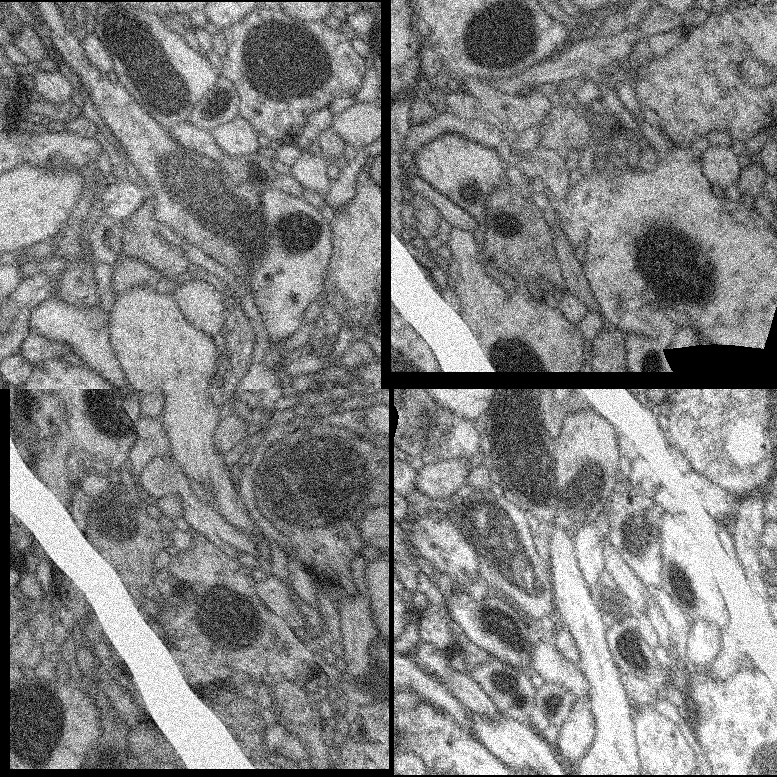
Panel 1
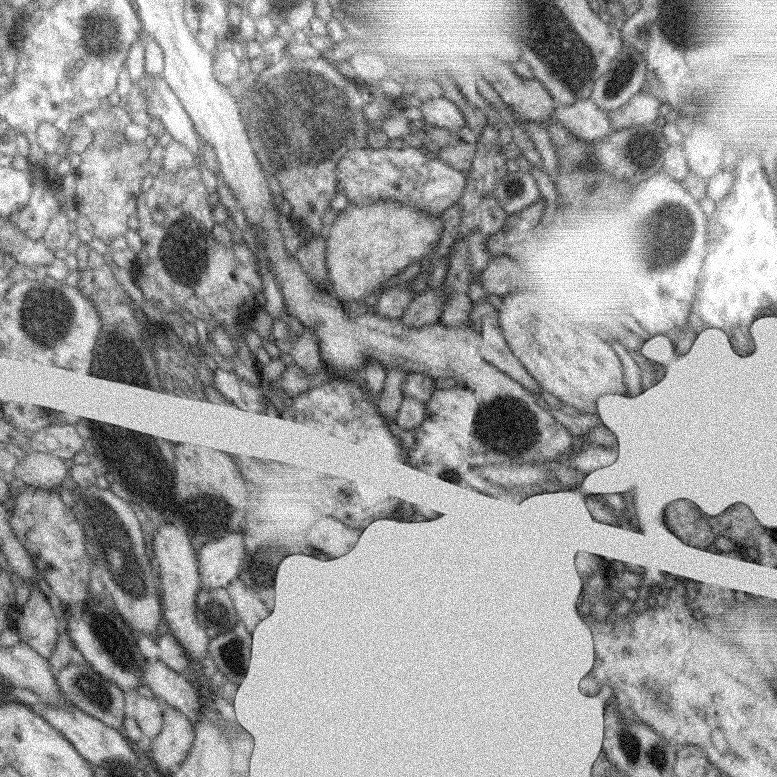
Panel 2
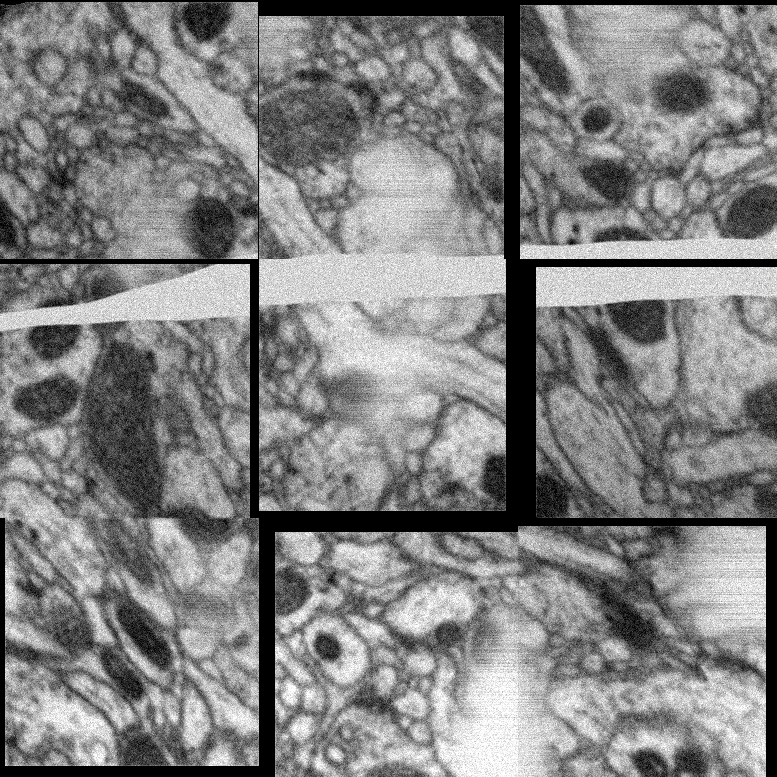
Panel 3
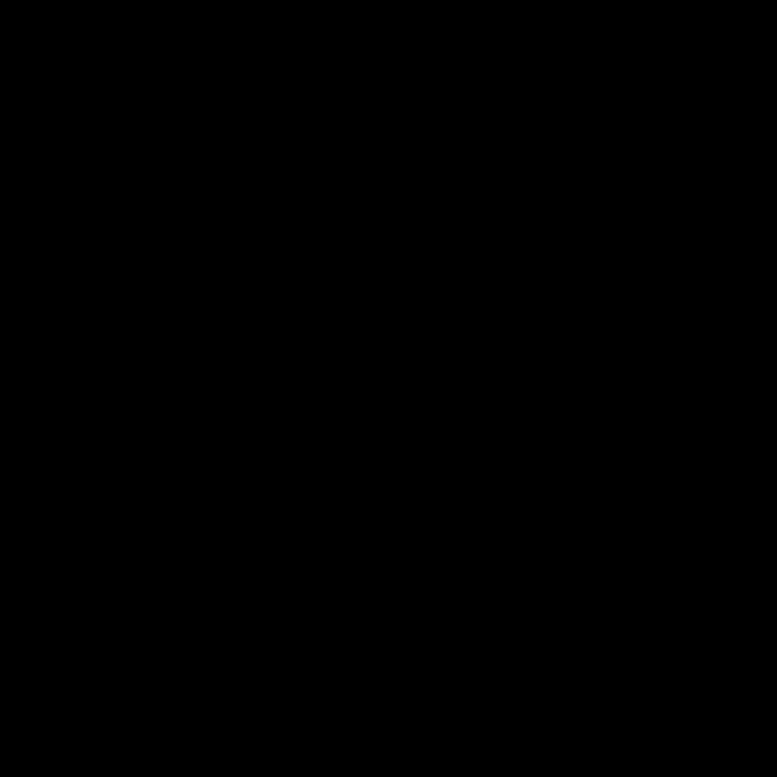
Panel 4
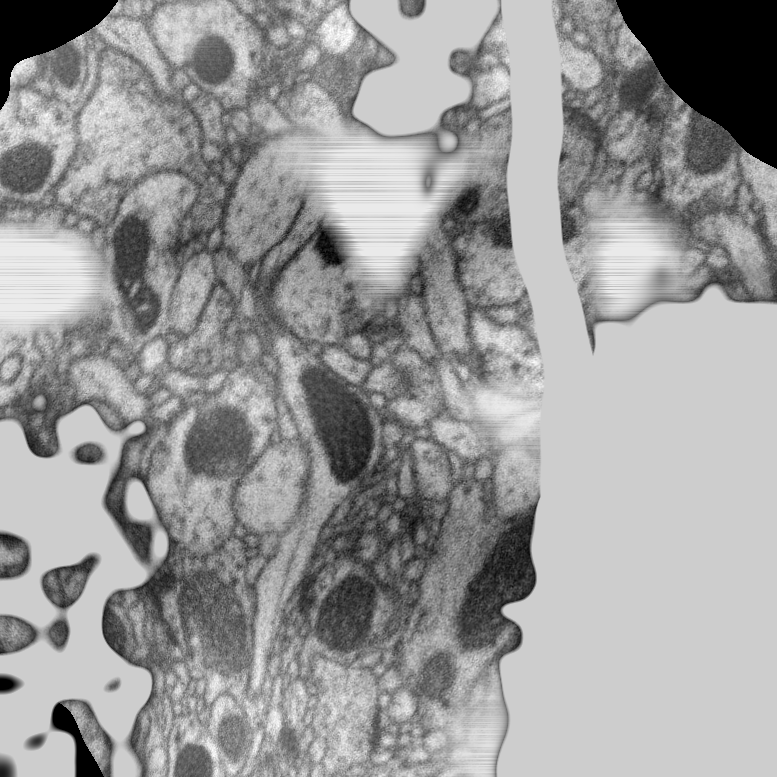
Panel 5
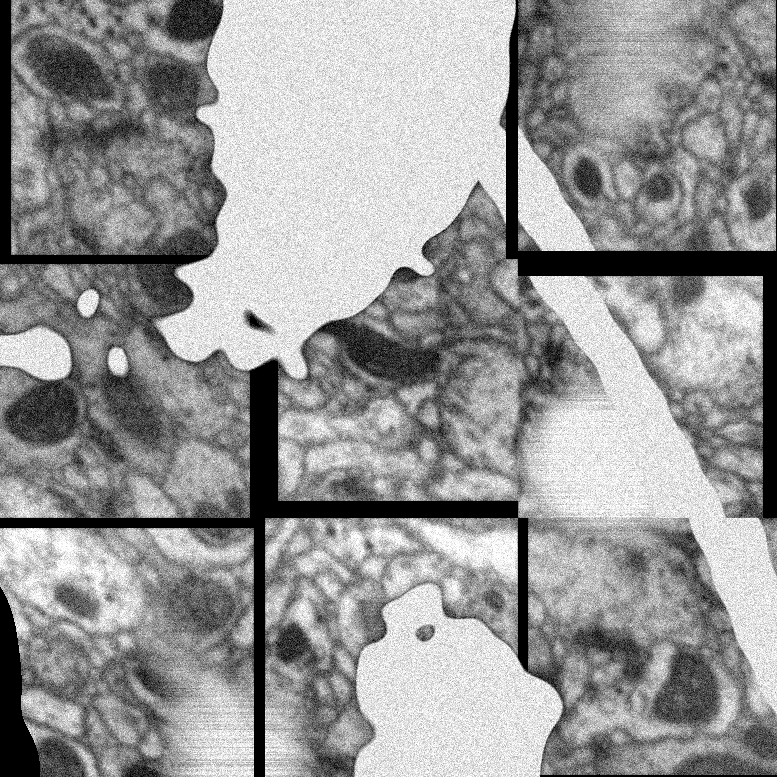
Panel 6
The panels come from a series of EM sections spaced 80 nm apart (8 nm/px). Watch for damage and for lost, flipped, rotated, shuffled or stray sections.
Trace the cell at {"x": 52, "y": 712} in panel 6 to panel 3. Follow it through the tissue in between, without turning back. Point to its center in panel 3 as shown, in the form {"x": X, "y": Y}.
{"x": 118, "y": 711}

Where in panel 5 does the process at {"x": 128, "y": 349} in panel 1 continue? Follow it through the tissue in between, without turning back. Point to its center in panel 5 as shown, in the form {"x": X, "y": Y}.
{"x": 264, "y": 203}

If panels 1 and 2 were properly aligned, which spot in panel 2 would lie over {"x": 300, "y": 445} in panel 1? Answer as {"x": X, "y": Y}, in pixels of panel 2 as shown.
{"x": 292, "y": 73}

